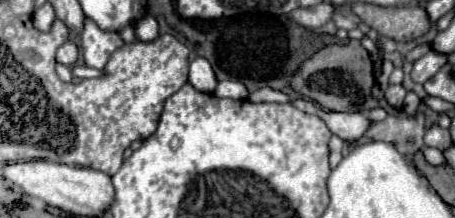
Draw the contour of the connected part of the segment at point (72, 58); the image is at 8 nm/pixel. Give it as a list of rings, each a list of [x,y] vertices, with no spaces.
[[[69,38],[59,50],[57,50],[57,62],[63,66],[73,66],[79,56],[79,46],[73,38]]]

